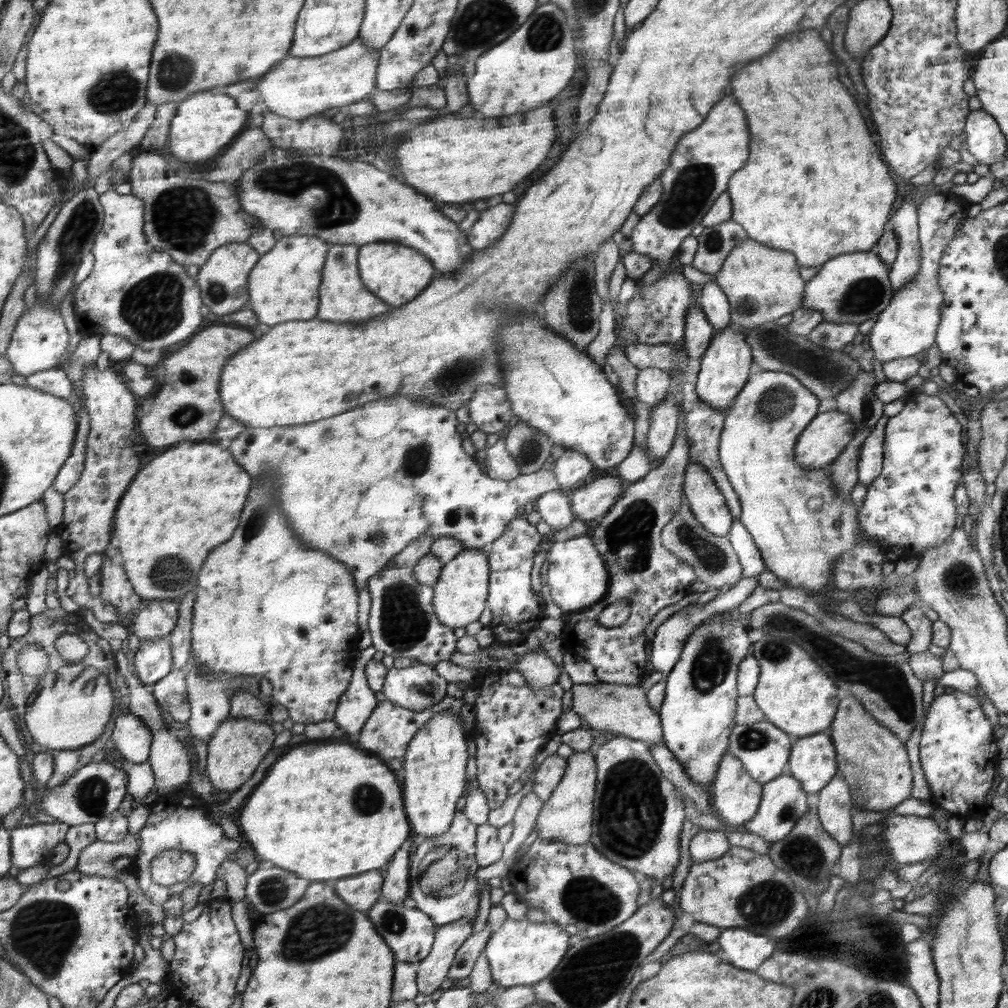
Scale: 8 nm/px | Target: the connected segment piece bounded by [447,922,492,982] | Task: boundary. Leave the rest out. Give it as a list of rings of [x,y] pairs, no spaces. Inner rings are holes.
[[[488,922],[482,931],[476,934],[472,933],[466,939],[466,942],[456,951],[447,978],[455,982],[468,978],[474,968],[476,960],[478,960],[481,952],[485,949],[491,934],[492,929]]]

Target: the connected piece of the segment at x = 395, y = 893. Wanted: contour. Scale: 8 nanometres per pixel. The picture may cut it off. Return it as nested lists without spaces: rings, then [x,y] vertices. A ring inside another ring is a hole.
[[[406,839],[388,864],[381,888],[382,899],[389,903],[397,903],[409,896],[409,862],[412,840]]]

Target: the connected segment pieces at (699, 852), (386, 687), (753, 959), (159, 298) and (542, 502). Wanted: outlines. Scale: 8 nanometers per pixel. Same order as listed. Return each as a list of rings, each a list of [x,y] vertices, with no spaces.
[[[702,829],[689,844],[689,853],[695,863],[719,859],[730,850],[728,835],[722,831]]]
[[[420,663],[405,668],[392,667],[385,676],[385,681],[380,691],[380,699],[403,705],[404,708],[420,711],[434,707],[446,698],[447,680],[435,671],[433,665]]]
[[[745,928],[723,929],[717,938],[724,958],[730,964],[736,964],[744,970],[756,970],[763,962],[771,958],[776,947],[776,940],[755,933]]]
[[[114,187],[108,190],[101,196],[101,201],[105,206],[105,211],[107,212],[107,217],[105,220],[104,228],[102,232],[96,238],[95,247],[93,254],[96,258],[96,263],[92,274],[85,280],[79,283],[74,289],[74,313],[76,316],[77,324],[84,335],[94,335],[94,334],[120,334],[125,336],[128,340],[131,340],[136,346],[144,350],[176,350],[183,344],[186,344],[190,338],[193,338],[196,334],[200,333],[200,326],[204,324],[204,316],[200,314],[202,308],[204,308],[203,292],[200,288],[199,282],[196,278],[190,278],[188,276],[187,265],[180,264],[179,262],[174,262],[168,257],[162,257],[160,250],[150,243],[147,232],[145,231],[145,226],[147,223],[146,210],[147,204],[143,198],[136,196],[133,192],[129,195],[118,194]]]
[[[560,489],[546,492],[537,499],[538,514],[552,530],[565,529],[574,522],[575,515],[572,513],[570,495]]]

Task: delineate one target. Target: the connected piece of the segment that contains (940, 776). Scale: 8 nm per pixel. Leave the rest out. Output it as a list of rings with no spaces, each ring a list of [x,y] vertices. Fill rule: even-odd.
[[[956,690],[936,695],[922,721],[920,761],[930,786],[932,802],[952,814],[964,814],[980,804],[992,788],[994,768],[998,766],[990,756],[990,748],[996,746],[992,725],[977,697]]]

